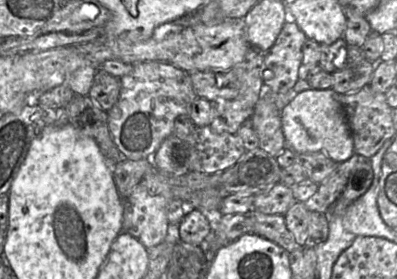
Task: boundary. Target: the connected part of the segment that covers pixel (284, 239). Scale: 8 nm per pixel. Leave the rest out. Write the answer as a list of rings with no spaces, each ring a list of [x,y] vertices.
[[[253,210],[252,216],[254,217],[255,234],[277,243],[288,253],[302,248],[294,239],[293,234],[288,230],[284,215],[265,214]]]

